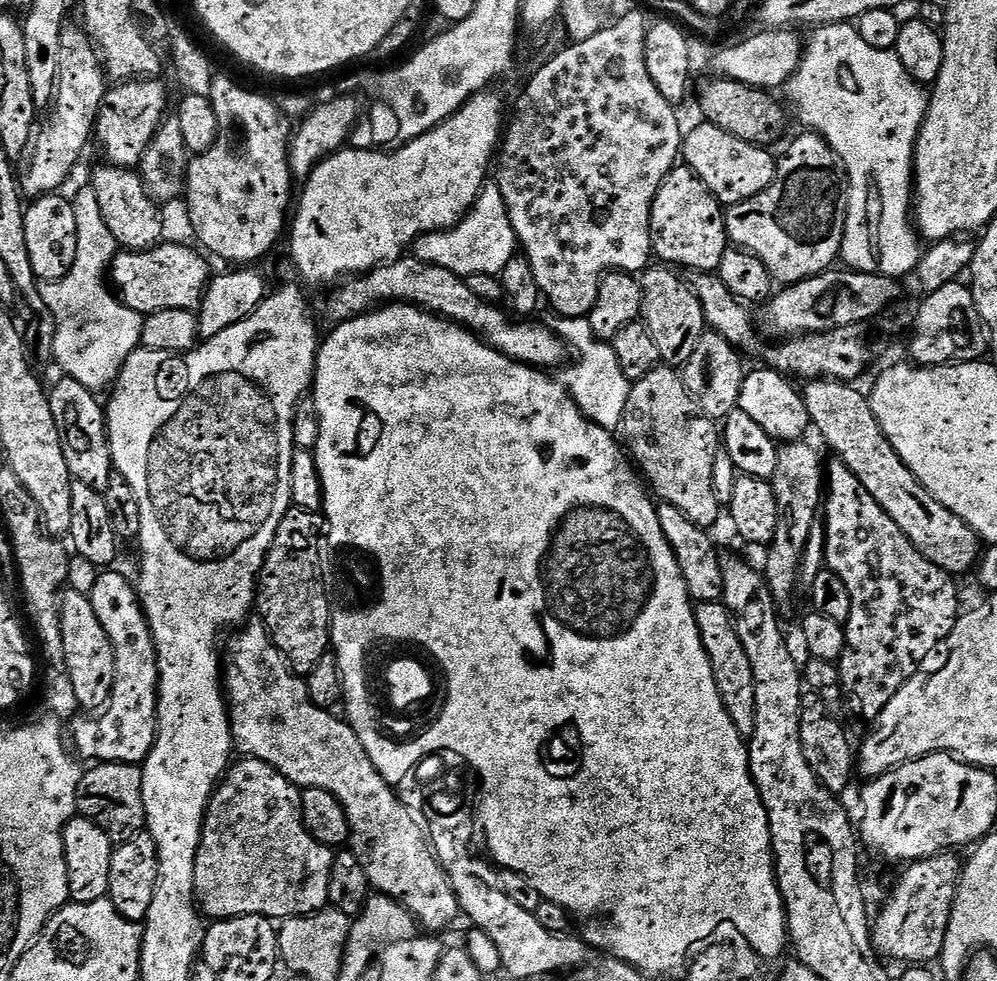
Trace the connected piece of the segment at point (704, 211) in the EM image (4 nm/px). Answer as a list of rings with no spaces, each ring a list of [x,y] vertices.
[[[676,166],[669,172],[658,190],[652,213],[652,235],[655,255],[664,259],[661,261],[672,266],[681,264],[684,268],[697,268],[700,272],[715,273],[723,262],[724,253],[730,248],[725,209],[701,180],[690,178],[689,169],[684,166]]]

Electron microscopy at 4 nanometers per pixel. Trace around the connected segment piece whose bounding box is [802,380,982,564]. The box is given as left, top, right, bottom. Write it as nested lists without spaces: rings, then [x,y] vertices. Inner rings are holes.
[[[813,380],[805,388],[802,395],[813,427],[832,444],[837,457],[863,482],[868,493],[894,518],[920,553],[939,564],[958,560],[970,564],[981,557],[980,536],[965,520],[938,502],[902,462],[881,429],[865,393],[837,380]]]

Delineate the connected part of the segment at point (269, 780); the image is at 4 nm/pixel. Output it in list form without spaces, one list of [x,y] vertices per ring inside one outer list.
[[[237,759],[209,802],[200,850],[197,858],[192,858],[196,865],[195,899],[203,915],[213,921],[262,915],[283,922],[288,917],[309,916],[327,909],[332,896],[333,849],[319,844],[308,833],[304,824],[301,789],[267,759],[252,759],[256,760]]]

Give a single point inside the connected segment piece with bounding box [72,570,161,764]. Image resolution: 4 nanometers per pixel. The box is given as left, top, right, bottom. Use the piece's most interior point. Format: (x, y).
(125, 733)

